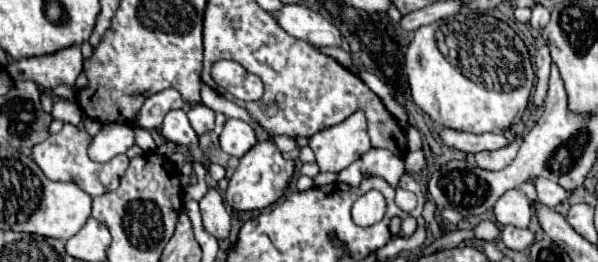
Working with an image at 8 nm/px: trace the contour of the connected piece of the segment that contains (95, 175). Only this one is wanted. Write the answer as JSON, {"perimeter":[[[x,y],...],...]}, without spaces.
{"perimeter":[[[63,124],[61,132],[49,134],[49,138],[45,142],[31,148],[31,158],[35,160],[35,164],[43,170],[43,174],[49,180],[75,182],[89,196],[101,196],[101,194],[111,192],[119,186],[119,180],[121,180],[121,176],[125,174],[125,170],[129,166],[129,158],[125,154],[119,154],[119,156],[115,156],[113,160],[109,160],[105,164],[93,162],[87,154],[89,144],[91,144],[91,136],[83,128],[73,126],[73,124]]]}

